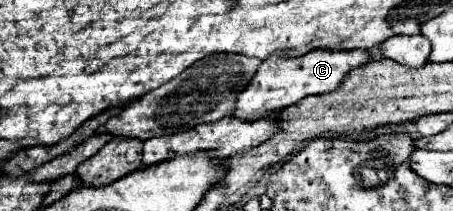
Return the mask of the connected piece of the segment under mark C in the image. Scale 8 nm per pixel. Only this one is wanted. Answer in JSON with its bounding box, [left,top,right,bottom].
[234,49,370,121]

